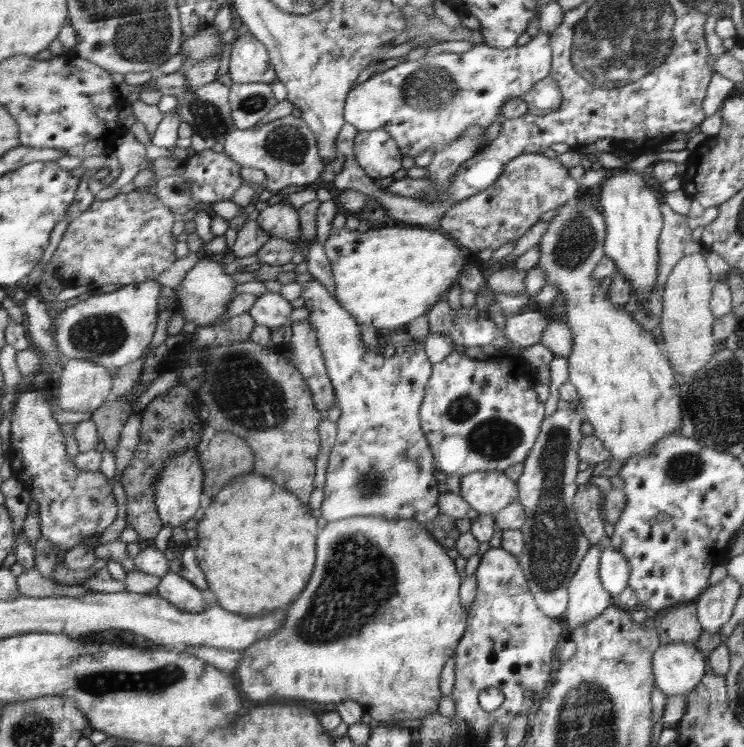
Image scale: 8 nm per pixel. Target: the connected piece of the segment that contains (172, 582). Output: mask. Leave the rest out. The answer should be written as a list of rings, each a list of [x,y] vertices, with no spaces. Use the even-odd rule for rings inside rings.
[[[171,570],[161,577],[155,589],[162,598],[188,612],[198,612],[208,604],[203,599],[204,592],[195,583]]]

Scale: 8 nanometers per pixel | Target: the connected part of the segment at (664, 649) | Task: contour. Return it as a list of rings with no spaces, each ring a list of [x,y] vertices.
[[[666,643],[654,654],[656,688],[666,696],[688,694],[702,680],[706,658],[693,643]]]

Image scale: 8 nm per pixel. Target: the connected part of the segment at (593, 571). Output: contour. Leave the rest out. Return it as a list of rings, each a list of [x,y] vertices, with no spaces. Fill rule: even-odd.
[[[603,543],[591,545],[586,558],[580,562],[578,572],[571,578],[570,603],[567,605],[567,612],[562,616],[569,632],[594,620],[614,604],[614,599],[599,577],[599,561],[604,547]]]

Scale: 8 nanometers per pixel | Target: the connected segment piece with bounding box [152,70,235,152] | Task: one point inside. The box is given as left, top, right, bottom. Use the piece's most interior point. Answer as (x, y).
(207, 110)

